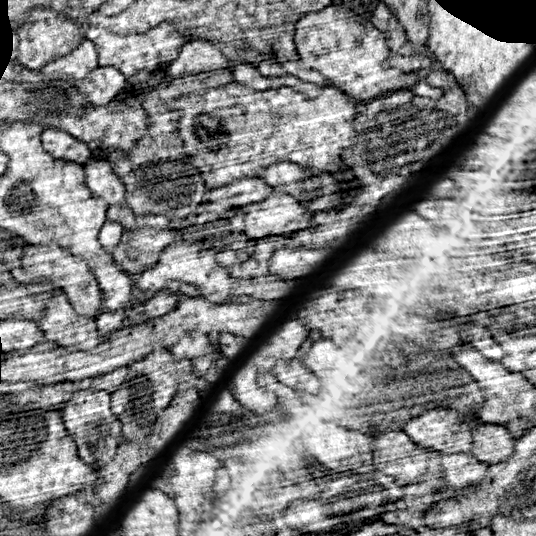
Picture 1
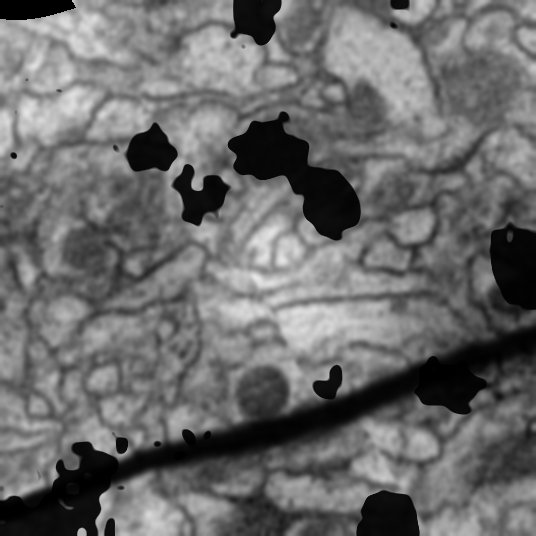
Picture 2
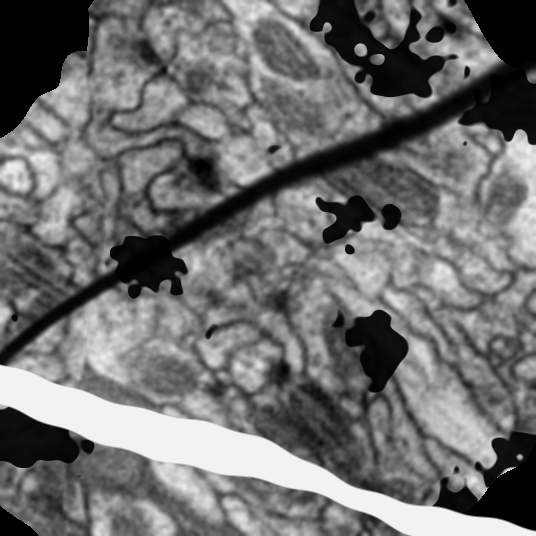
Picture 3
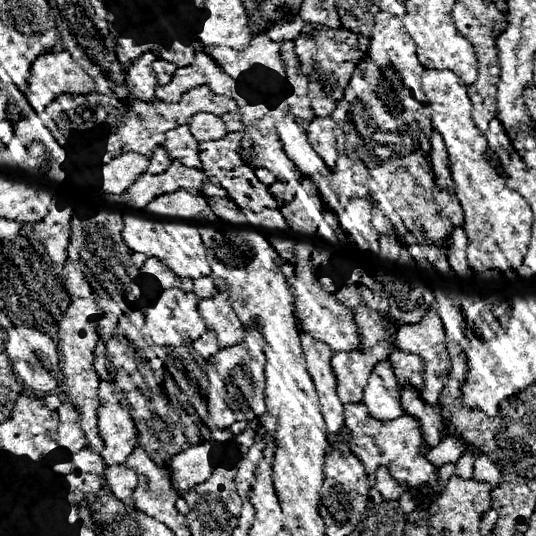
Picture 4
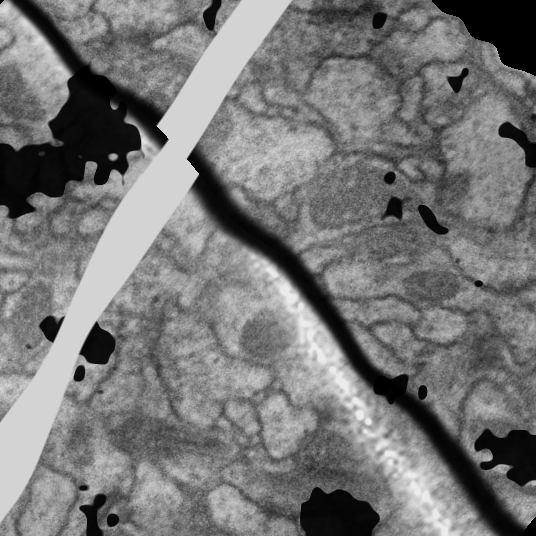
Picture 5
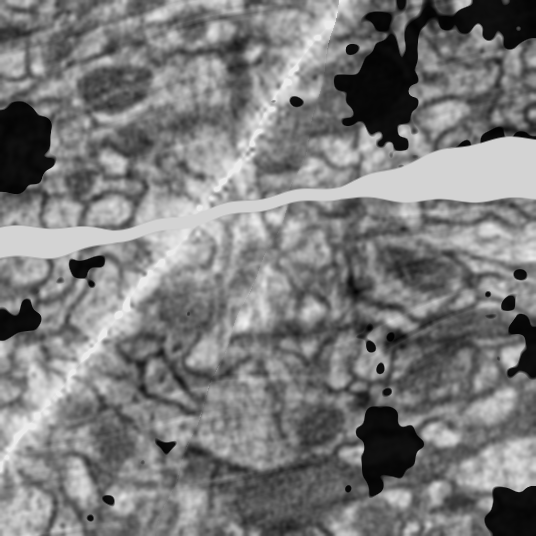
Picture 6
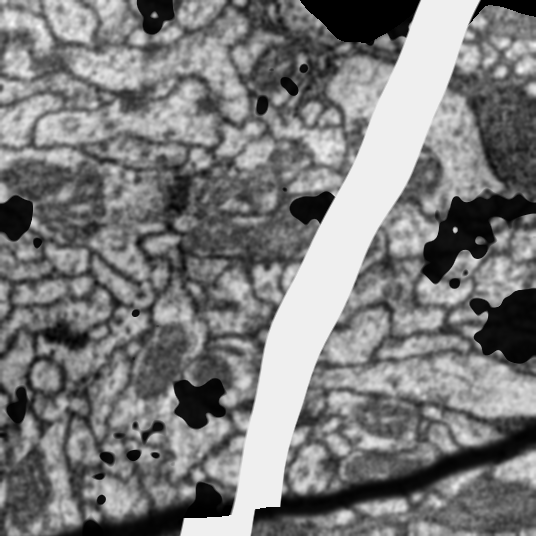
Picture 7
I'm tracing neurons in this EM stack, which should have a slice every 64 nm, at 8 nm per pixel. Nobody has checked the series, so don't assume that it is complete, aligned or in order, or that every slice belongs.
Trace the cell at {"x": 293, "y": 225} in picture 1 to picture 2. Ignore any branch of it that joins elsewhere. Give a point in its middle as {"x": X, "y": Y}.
{"x": 165, "y": 282}

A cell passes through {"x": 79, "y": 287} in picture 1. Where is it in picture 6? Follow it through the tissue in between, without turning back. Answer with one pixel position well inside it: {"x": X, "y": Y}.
{"x": 11, "y": 217}

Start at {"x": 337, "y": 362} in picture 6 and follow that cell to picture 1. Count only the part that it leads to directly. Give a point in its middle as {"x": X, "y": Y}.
{"x": 298, "y": 378}

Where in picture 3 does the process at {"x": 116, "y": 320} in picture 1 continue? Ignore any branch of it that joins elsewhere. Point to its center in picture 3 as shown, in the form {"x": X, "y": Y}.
{"x": 84, "y": 224}

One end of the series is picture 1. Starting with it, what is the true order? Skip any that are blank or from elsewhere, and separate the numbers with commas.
1, 5, 2, 4, 7, 3, 6

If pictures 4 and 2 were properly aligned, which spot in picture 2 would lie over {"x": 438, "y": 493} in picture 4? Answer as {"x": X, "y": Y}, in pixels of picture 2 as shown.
{"x": 513, "y": 185}

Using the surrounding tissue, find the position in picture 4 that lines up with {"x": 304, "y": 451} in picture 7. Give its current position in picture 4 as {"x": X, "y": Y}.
{"x": 192, "y": 308}

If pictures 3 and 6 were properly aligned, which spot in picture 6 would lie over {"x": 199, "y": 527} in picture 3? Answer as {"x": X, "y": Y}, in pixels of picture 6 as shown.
{"x": 424, "y": 474}

